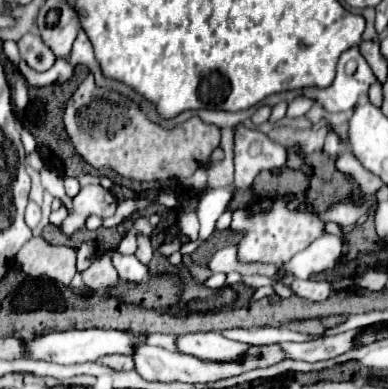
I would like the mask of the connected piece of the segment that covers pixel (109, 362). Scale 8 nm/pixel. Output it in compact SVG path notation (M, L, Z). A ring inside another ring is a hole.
M119 354L109 356L109 358L101 358L99 362L105 364L105 366L111 366L111 368L115 368L115 370L129 370L129 366L131 366L129 356L119 356Z

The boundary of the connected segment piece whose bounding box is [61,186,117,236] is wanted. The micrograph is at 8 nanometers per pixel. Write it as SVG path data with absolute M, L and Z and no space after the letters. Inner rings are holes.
M83 186L71 202L73 202L73 210L61 222L61 232L67 236L71 236L77 230L83 230L85 228L83 222L93 214L103 218L113 216L117 206L115 196L101 186Z

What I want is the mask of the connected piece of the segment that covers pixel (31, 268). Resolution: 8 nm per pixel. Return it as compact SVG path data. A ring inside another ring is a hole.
M41 236L31 238L17 254L17 262L23 264L23 272L35 278L47 276L65 286L71 284L77 274L75 250L69 246L51 246Z

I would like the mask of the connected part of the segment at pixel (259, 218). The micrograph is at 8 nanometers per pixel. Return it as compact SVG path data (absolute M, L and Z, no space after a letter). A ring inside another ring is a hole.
M291 196L275 198L275 206L271 212L265 214L247 214L247 208L239 208L233 212L231 230L243 232L243 240L239 242L239 260L241 262L275 262L283 264L299 250L307 248L315 238L319 238L325 228L323 222L315 214L307 212L291 212L285 204Z

